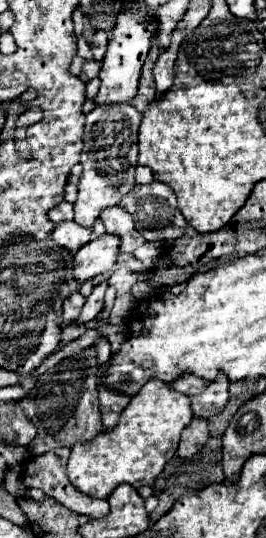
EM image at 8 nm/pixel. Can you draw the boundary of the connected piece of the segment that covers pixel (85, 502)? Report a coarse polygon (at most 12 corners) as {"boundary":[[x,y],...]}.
{"boundary":[[70,448],[48,450],[24,464],[22,482],[76,514],[102,518],[94,500],[66,480]]}

